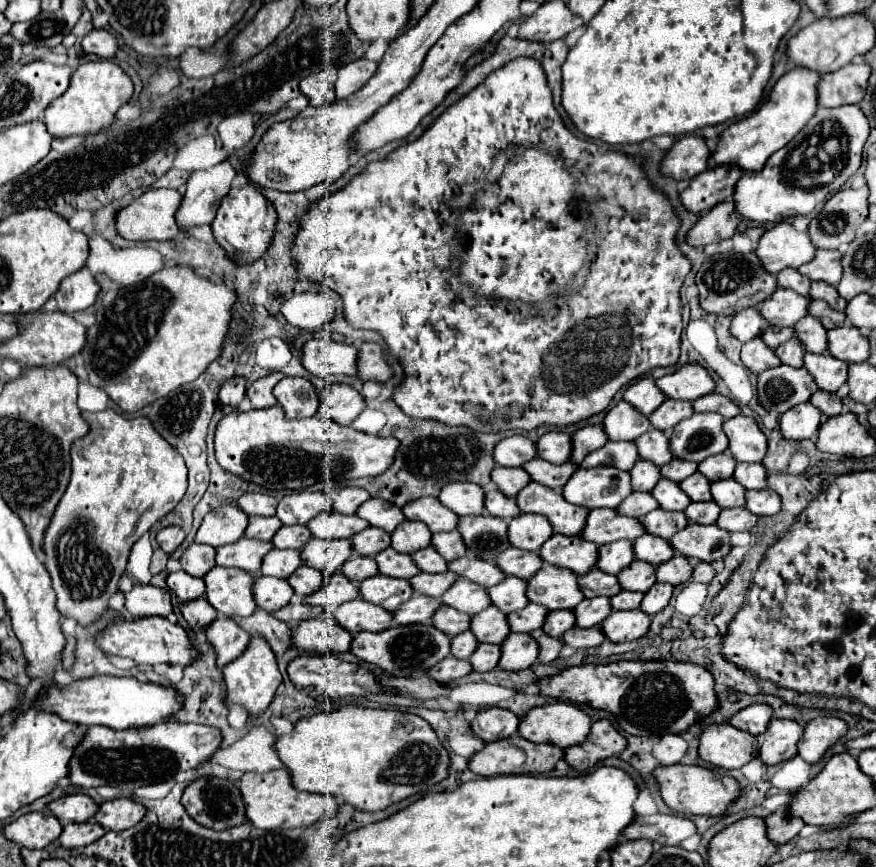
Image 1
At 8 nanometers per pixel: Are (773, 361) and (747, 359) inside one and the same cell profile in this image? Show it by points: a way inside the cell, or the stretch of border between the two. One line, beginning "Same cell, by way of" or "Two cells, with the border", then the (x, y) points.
Same cell, by way of (760, 357)

